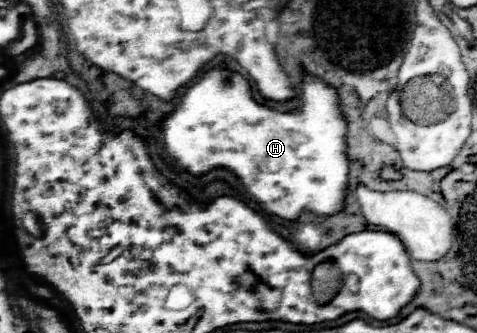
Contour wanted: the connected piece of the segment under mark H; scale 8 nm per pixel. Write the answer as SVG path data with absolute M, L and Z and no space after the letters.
M222 66L212 68L198 84L188 88L178 108L168 118L164 118L162 130L166 152L194 176L206 174L218 166L232 170L268 214L276 214L284 220L296 220L302 210L310 210L318 216L336 214L344 206L344 194L348 186L346 120L338 106L338 94L322 78L304 74L300 100L302 108L296 112L282 114L278 110L270 110L268 106L256 104L250 94L250 84L244 76L226 72Z

